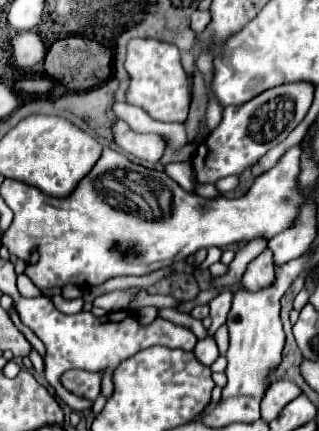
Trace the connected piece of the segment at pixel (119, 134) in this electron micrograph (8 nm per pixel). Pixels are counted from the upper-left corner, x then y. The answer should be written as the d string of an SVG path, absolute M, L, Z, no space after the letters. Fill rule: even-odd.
M115 121L111 125L111 131L113 131L113 143L117 147L121 147L123 151L127 151L139 159L151 161L151 163L161 159L163 149L165 149L165 141L159 135L135 133L129 129L129 125L125 121Z

